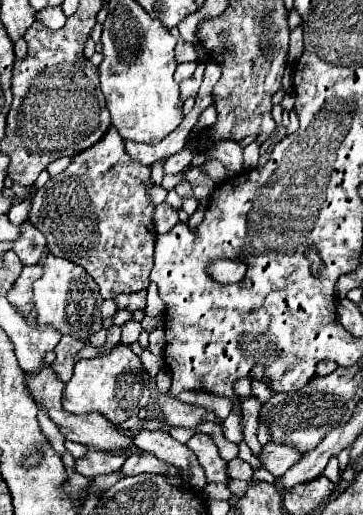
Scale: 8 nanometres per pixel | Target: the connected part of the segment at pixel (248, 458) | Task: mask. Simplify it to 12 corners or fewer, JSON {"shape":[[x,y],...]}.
{"shape":[[244,441],[238,445],[238,457],[254,471],[263,467]]}

